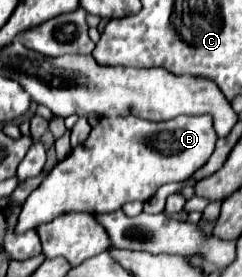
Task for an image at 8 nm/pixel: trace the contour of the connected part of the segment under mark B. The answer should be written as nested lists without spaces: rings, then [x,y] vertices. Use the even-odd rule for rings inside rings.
[[[209,115],[201,117],[175,117],[169,121],[147,121],[139,117],[111,117],[111,119],[99,119],[99,123],[91,129],[89,137],[79,143],[61,163],[55,165],[55,169],[49,173],[49,177],[27,197],[23,203],[17,233],[25,233],[27,229],[35,229],[43,223],[49,223],[51,219],[69,213],[69,211],[89,211],[89,213],[111,213],[121,209],[127,201],[141,201],[145,203],[155,195],[155,191],[165,183],[185,181],[189,179],[197,169],[201,169],[207,159],[211,157],[215,149],[217,133],[213,129],[213,119]]]

